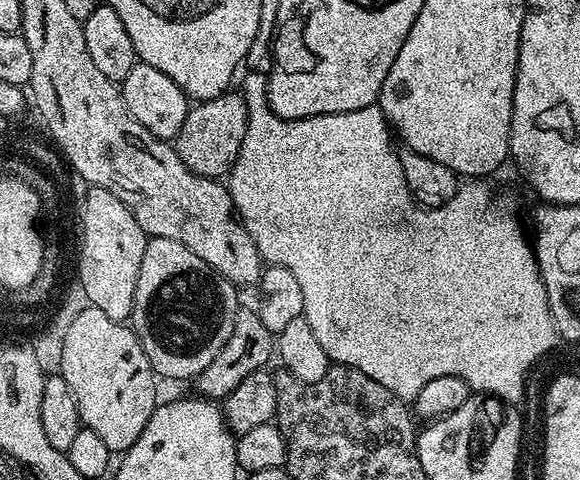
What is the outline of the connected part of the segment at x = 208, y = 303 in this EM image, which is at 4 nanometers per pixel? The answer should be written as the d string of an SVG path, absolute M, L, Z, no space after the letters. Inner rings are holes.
M150 237L146 240L143 263L139 263L139 279L135 283L131 328L158 378L170 377L173 381L185 381L188 377L189 380L195 379L210 365L233 330L239 308L237 293L238 290L227 278L203 263L199 255L187 251L183 243L175 243L175 239L162 237Z

